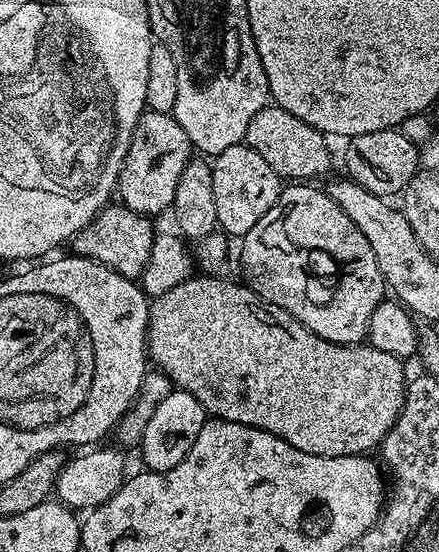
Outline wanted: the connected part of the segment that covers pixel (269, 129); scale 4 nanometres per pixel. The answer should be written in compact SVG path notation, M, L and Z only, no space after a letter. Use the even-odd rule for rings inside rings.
M270 103L259 111L259 115L255 115L255 119L251 119L251 123L247 123L244 144L249 145L251 151L255 151L255 155L261 156L266 161L267 167L271 167L271 171L275 171L278 177L292 179L297 183L305 183L310 179L317 179L313 177L323 176L333 165L333 157L329 154L325 141L327 141L326 134L303 123L303 119L295 119L295 115L291 115L291 111L279 107L276 103Z

